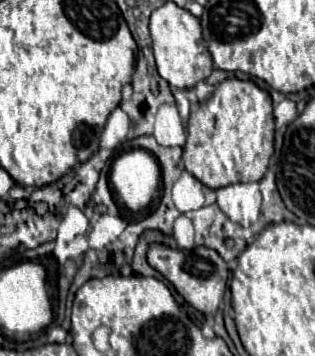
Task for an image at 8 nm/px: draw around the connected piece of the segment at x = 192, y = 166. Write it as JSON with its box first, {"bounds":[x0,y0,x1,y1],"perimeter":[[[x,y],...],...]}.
{"bounds":[182,78,272,190],"perimeter":[[[238,78],[224,80],[206,102],[192,105],[182,160],[184,168],[208,188],[216,190],[236,182],[258,182],[266,174],[272,152],[272,98],[254,82]]]}

